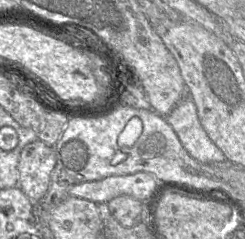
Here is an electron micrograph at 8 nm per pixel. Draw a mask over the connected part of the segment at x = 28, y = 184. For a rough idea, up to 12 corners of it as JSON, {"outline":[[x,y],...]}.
{"outline":[[40,140],[22,149],[18,187],[33,202],[46,195],[54,149]]}

